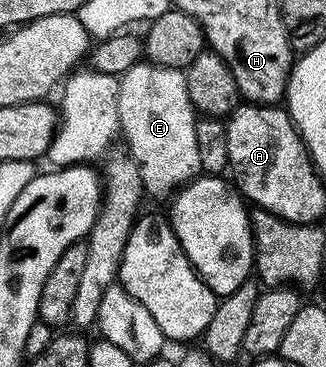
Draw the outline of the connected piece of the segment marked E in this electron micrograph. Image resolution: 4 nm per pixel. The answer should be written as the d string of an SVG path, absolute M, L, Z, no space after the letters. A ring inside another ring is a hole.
M140 61L120 76L115 91L119 131L125 134L128 154L137 163L146 196L168 200L186 183L198 178L197 123L191 110L184 70Z

